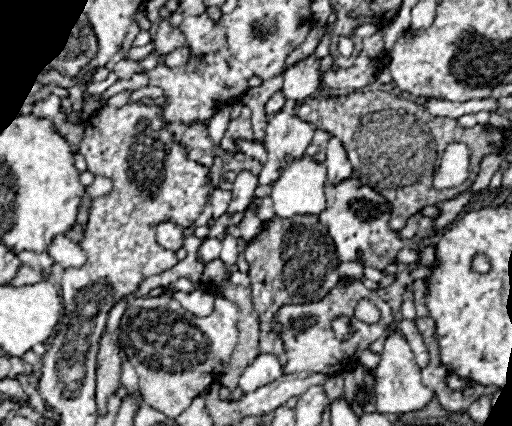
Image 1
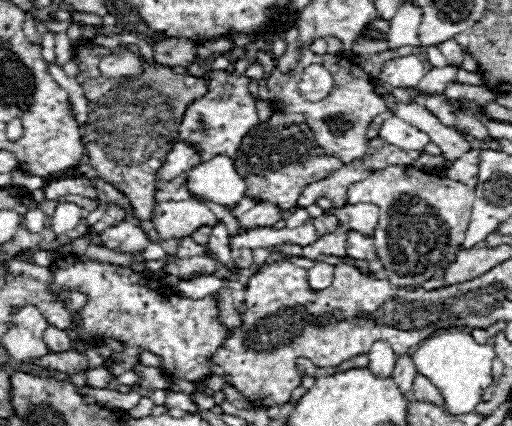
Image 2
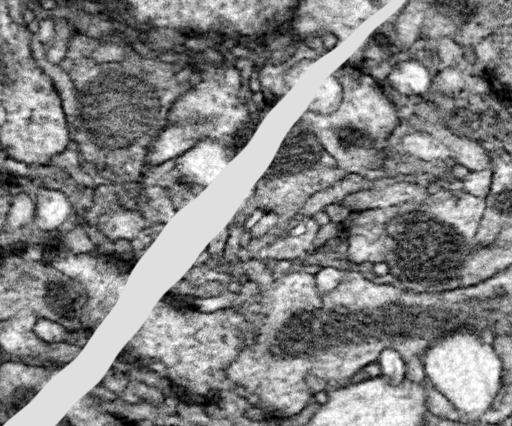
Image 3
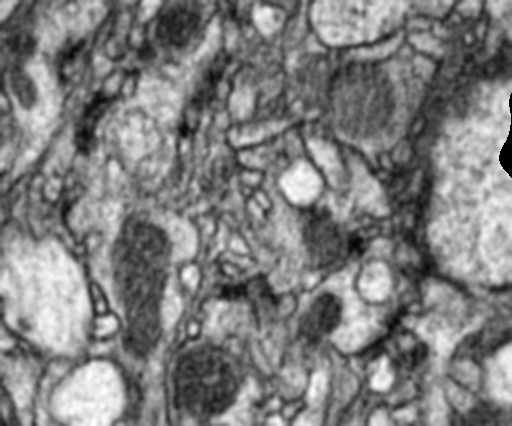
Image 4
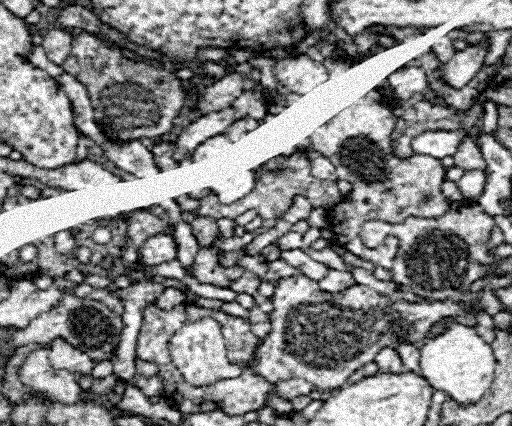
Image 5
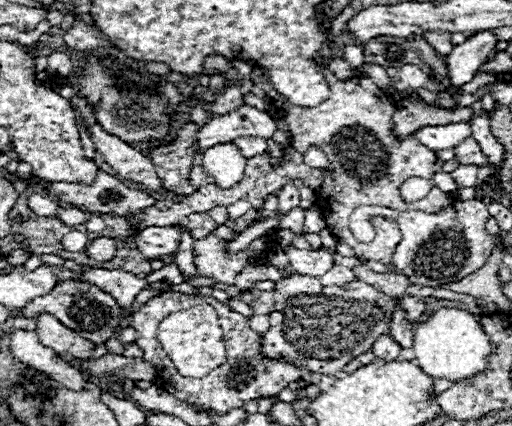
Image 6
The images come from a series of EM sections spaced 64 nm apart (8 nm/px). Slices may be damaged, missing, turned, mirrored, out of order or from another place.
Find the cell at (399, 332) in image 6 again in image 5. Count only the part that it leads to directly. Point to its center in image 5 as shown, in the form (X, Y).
(409, 354)

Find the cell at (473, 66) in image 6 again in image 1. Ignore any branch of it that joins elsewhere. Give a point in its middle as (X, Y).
(283, 419)

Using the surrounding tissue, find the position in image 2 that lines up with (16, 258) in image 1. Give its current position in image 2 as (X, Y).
(410, 402)

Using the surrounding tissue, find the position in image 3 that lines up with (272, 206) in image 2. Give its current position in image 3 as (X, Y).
(281, 215)

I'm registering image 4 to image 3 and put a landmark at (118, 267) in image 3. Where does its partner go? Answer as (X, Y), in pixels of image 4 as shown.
(203, 80)

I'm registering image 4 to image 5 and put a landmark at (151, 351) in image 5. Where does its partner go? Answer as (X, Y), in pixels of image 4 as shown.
(144, 89)

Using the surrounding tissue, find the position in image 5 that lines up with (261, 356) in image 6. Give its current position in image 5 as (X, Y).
(267, 368)

